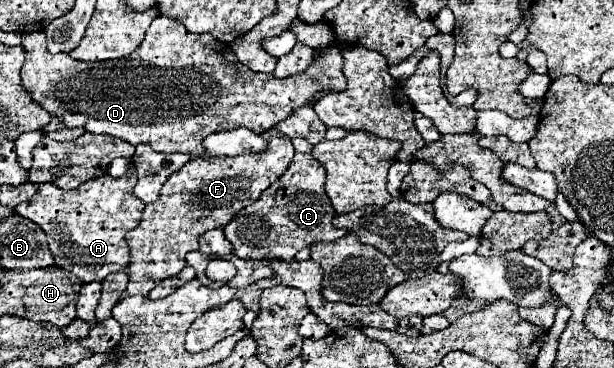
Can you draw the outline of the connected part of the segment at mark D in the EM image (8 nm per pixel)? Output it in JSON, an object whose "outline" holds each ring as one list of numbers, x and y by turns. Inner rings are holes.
{"outline":[[157,16,147,34,145,34,145,40,141,42,141,46,131,52,125,60,107,60,107,62,83,62,83,60,73,60,71,54,49,54,47,52,47,42,45,42,45,34,43,32,31,32,31,34,23,34,23,42,21,46,25,48,25,64,21,68,21,84,25,90,29,90,31,98,37,100,37,104,41,104,47,112,51,112,53,116,59,116,67,128,75,128,75,126,83,126,87,132,93,132,93,134,109,134,109,136,117,136,133,146,137,144,149,144,153,150,157,152,185,152,185,154,191,154,191,156,201,156,203,154,203,146,201,146,201,140,211,134,211,132,217,132,217,130,233,130,233,128,239,128,239,126,245,126,257,134,277,126,281,120,285,120,285,116,291,114,291,110,299,108,299,106,305,106,309,104,309,100,321,92,321,90,327,90,327,88,335,88,335,90,345,90,345,76,341,72,343,68,343,56,341,56,341,50,337,46,327,46,323,48,321,52,317,52,313,56,313,62,309,64,309,68,297,76,287,76,285,80,281,78,275,78,273,74,259,74,259,72,253,72,249,70,247,66,243,66,233,50,229,48,229,44,225,42,219,42,217,38,209,36,209,34,191,34,179,20,171,20,167,16]]}

